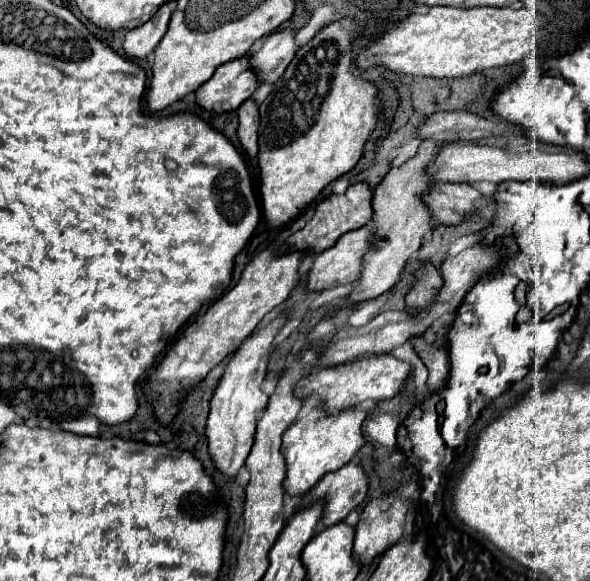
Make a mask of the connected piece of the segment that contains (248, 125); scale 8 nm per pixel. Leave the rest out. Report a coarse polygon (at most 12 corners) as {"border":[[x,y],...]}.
{"border":[[238,108],[236,136],[250,158],[258,152],[258,108]]}

